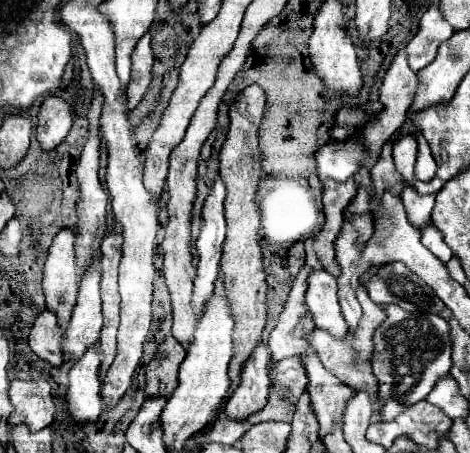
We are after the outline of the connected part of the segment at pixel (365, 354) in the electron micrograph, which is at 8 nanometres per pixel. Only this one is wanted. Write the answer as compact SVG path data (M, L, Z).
M371 266L365 274L361 274L361 278L359 278L359 288L357 288L357 300L359 300L359 304L361 304L361 308L363 308L363 316L361 316L361 322L359 322L359 328L357 328L357 332L355 334L351 334L351 336L347 336L345 340L333 340L333 336L329 336L329 332L325 332L325 330L313 330L309 336L307 336L307 342L309 342L309 346L317 352L317 356L319 356L319 360L321 360L321 364L333 374L333 376L337 376L343 384L347 384L349 388L353 388L353 390L363 390L363 392L367 392L369 394L369 398L371 398L371 408L373 408L373 412L379 412L381 410L381 398L379 398L379 394L377 394L377 378L373 376L373 368L371 368L371 358L373 358L373 330L377 330L383 322L385 322L385 310L381 308L381 306L377 306L369 296L367 296L367 288L363 286L363 282L367 282L367 278L371 276L371 274L375 274L375 270L377 268L381 268L381 266Z

